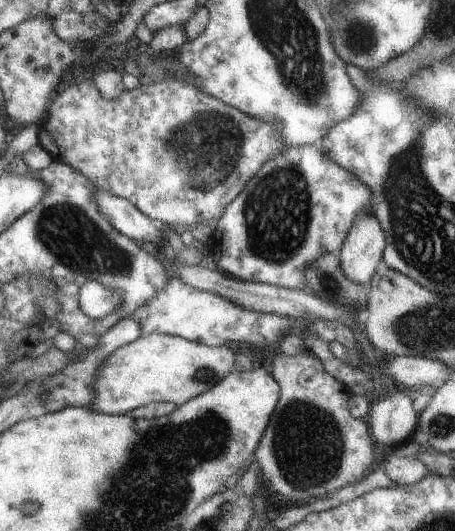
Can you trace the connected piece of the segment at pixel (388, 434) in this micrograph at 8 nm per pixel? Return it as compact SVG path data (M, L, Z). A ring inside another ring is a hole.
M401 389L397 392L387 395L383 400L379 400L374 405L370 405L368 415L366 416L367 428L369 428L369 438L374 443L383 444L395 448L400 442L412 435L415 428L415 421L418 414L411 407L412 400Z

